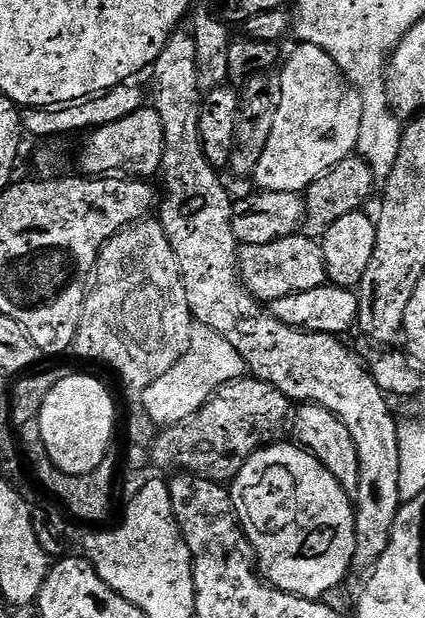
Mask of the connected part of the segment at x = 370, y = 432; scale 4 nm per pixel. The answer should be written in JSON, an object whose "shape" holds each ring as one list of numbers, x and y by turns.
{"shape":[[178,29,167,41,163,53,159,53,157,62,151,68,151,74,157,78,157,100,155,106,159,119,163,121,163,161,159,179,165,182,165,192,159,195,159,222,171,249,177,258,181,270,183,289,187,293,187,305,194,320,202,327,215,329,219,337,227,337,231,346,243,357,248,374,264,383,275,385,290,401,301,405,316,405,335,413,347,425,347,433,355,441,355,453,359,453,359,485,355,492,355,553,353,567,371,569,387,553,395,517,403,502,399,493,399,419,393,416,389,408,390,400,385,392,375,385,360,355,336,335,324,335,314,331,300,331,291,325,283,325,272,310,246,289,241,283,237,269,239,244,235,229,231,229,234,196,229,196,225,183,220,179,218,168,211,165,203,149,199,133,199,117,203,92,199,85,199,69,195,61,195,41,188,30]]}

